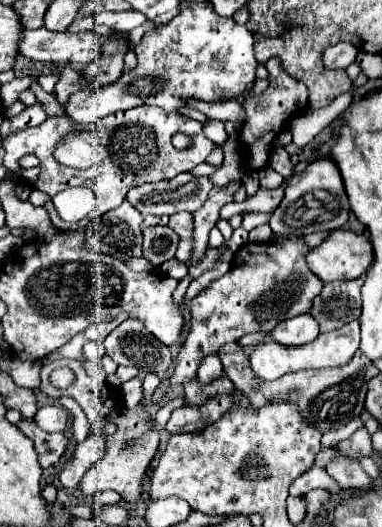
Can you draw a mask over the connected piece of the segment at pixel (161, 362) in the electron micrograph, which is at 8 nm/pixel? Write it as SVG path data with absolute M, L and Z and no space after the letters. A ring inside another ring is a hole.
M141 320L121 322L103 342L107 354L121 366L137 366L143 372L159 374L161 378L169 370L173 356L169 346L155 340Z

